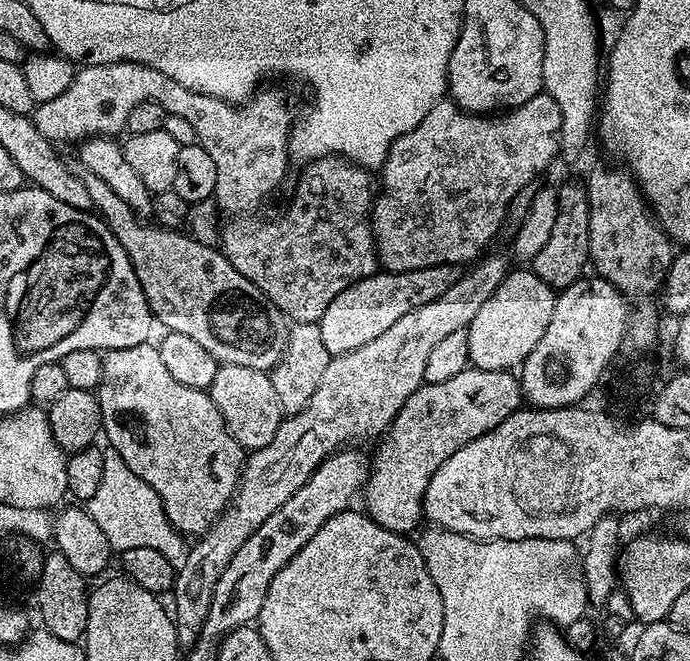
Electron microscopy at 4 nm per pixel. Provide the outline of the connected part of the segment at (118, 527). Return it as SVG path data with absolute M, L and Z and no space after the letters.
M105 447L102 458L102 483L98 485L98 491L94 493L94 498L86 501L86 507L90 518L98 522L98 527L102 529L102 534L106 534L106 542L117 553L126 550L135 550L138 546L147 546L150 550L158 550L158 554L163 554L166 562L176 569L186 566L186 558L190 547L189 541L173 526L170 518L166 518L166 510L162 506L162 500L113 448Z

